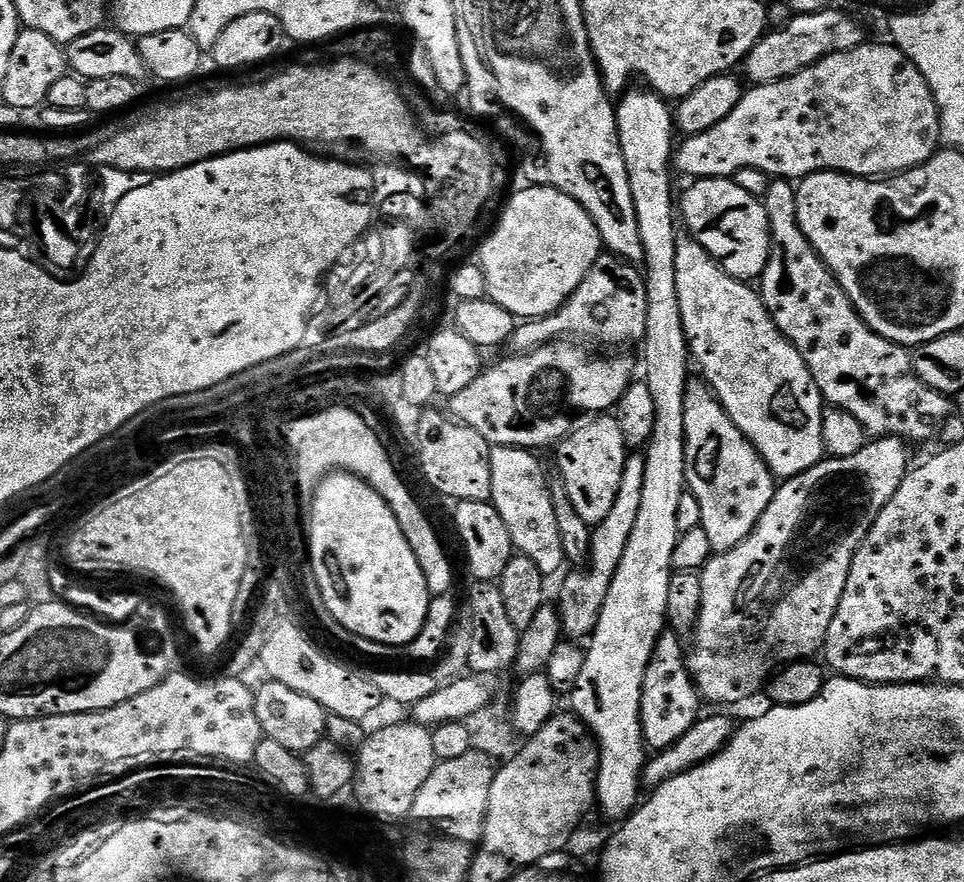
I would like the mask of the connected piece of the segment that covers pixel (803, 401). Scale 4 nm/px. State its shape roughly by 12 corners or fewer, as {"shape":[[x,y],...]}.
{"shape":[[677,239],[691,359],[773,477],[826,401],[759,291]]}

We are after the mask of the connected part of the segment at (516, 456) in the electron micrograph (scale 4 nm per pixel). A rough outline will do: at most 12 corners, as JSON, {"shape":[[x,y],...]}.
{"shape":[[492,448],[492,505],[545,578],[565,567],[535,451]]}

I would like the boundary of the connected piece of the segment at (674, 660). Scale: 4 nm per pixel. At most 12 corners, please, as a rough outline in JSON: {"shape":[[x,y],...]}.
{"shape":[[660,636],[640,707],[645,745],[674,746],[702,716],[687,659]]}

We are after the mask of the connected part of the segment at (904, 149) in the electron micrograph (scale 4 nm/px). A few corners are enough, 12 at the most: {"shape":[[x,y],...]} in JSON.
{"shape":[[891,42],[749,87],[679,141],[692,182],[743,168],[887,178],[940,111]]}

